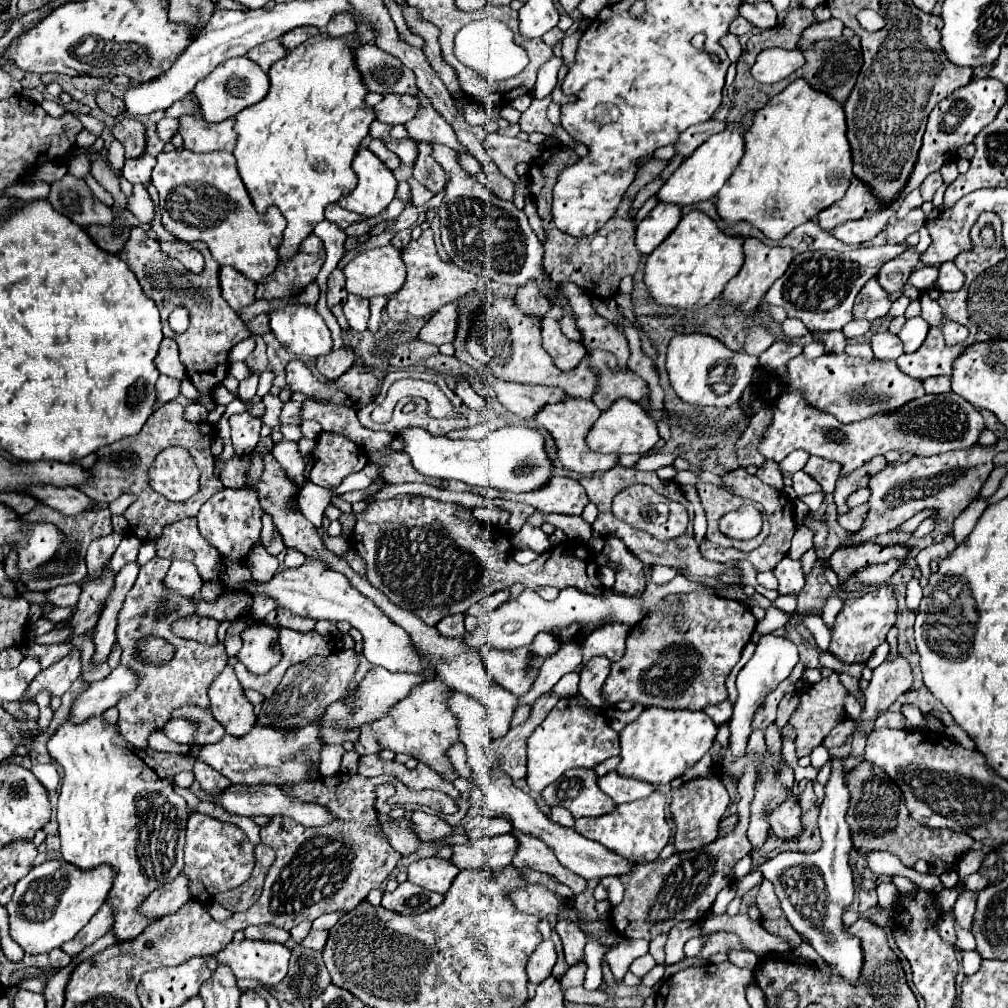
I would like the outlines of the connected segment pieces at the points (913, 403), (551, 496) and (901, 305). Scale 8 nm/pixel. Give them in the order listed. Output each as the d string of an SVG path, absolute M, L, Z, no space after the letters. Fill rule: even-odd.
M792 388L778 396L770 408L774 414L772 424L764 430L758 444L762 456L780 462L792 450L802 448L814 456L838 462L842 466L840 476L848 476L874 456L886 454L888 450L910 452L914 456L934 456L948 450L968 448L978 442L978 432L984 428L980 412L954 392L926 394L922 398L910 400L898 410L880 412L852 424L842 424L832 414L810 406L804 394Z
M552 476L546 484L532 492L504 492L504 498L530 504L546 514L582 514L584 506L588 504L586 490L580 486L578 480L568 476Z
M902 296L902 298L898 298L898 300L896 300L896 302L892 304L892 308L888 310L888 314L886 314L886 316L882 316L880 320L876 320L876 322L872 322L872 326L876 328L876 326L882 326L884 322L888 324L888 322L890 322L890 320L894 320L896 316L902 316L902 314L904 314L904 310L908 308L908 304L910 304L910 300L908 300L906 296Z

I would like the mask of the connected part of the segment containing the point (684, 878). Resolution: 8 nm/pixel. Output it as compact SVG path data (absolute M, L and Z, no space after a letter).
M748 764L744 776L738 782L738 824L736 828L716 838L712 844L700 850L672 854L666 860L654 860L648 864L634 864L630 872L620 874L620 882L626 886L624 900L618 908L610 912L610 924L622 932L626 938L644 938L652 940L662 932L670 932L670 928L680 920L702 920L710 910L712 902L716 900L718 892L734 882L734 864L744 858L752 844L746 836L748 820L750 820L750 802L752 802L752 788L756 782L756 764Z

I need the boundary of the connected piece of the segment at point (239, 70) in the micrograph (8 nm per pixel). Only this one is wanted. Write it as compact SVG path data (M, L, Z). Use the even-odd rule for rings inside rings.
M236 58L236 60L226 60L222 64L216 66L216 70L206 76L204 80L200 80L194 88L194 94L202 106L202 114L208 122L222 122L230 116L236 116L240 110L260 102L270 88L270 80L268 74L254 64L250 58ZM232 82L232 88L230 88Z

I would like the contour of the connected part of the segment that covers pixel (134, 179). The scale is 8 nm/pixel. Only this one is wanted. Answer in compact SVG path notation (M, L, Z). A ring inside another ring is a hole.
M144 154L137 159L126 159L122 169L123 177L133 185L146 184L151 180L151 173L156 165L156 158Z

